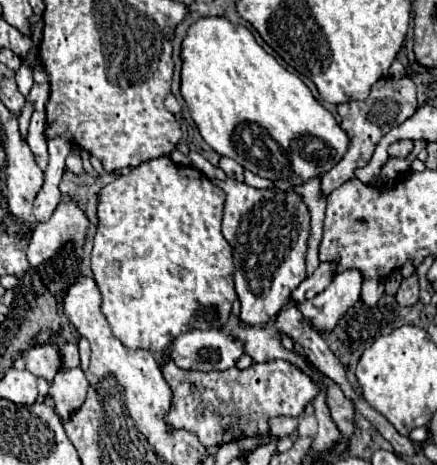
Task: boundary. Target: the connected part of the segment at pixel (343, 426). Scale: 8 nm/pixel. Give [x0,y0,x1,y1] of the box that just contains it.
[320,375,354,439]

